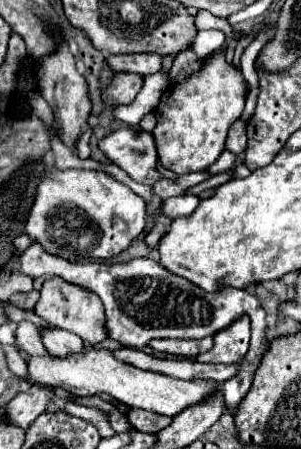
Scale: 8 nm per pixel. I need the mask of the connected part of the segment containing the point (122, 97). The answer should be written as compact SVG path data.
M128 72L114 74L110 84L102 92L102 102L108 108L120 106L120 104L130 104L136 98L136 94L140 92L142 82L144 82L144 78L136 76L136 74L128 74Z

